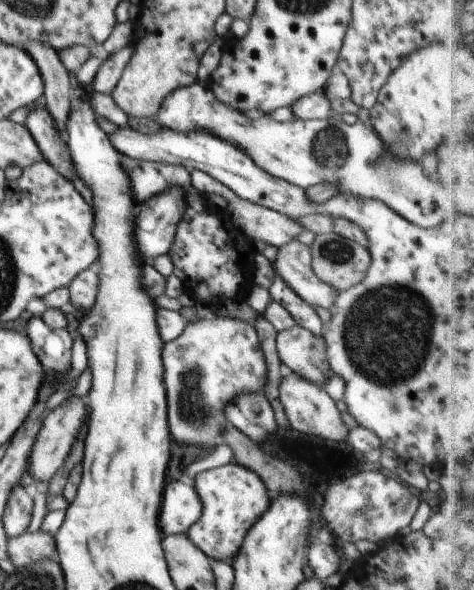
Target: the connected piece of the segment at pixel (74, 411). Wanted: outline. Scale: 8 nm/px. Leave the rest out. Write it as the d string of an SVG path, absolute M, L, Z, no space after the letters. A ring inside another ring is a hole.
M76 396L62 401L58 407L47 412L44 421L42 421L42 429L36 435L36 441L34 441L32 453L30 453L30 467L28 467L28 470L36 482L49 482L54 473L64 465L64 461L72 449L72 443L78 435L78 429L84 421L84 415L86 415L86 405L82 405L80 397Z

